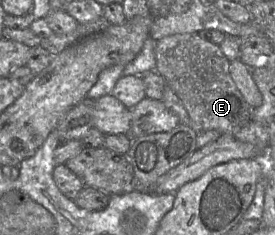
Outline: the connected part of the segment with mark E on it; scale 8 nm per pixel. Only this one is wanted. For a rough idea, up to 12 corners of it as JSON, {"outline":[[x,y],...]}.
{"outline":[[198,33],[155,47],[156,72],[196,132],[236,134],[253,108],[219,45]]}

